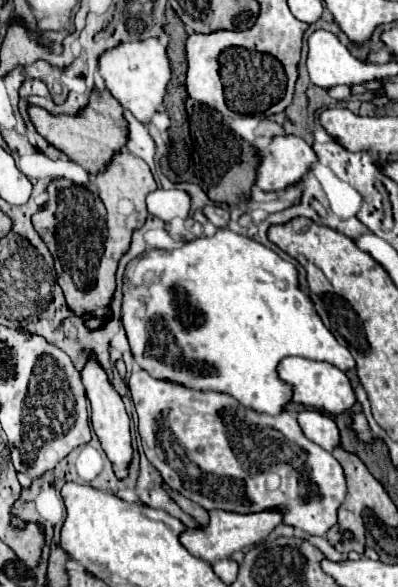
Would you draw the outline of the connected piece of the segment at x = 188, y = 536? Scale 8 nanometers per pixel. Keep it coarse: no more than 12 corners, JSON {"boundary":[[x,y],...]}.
{"boundary":[[210,511],[210,525],[188,529],[182,545],[214,563],[264,541],[280,511]]}

